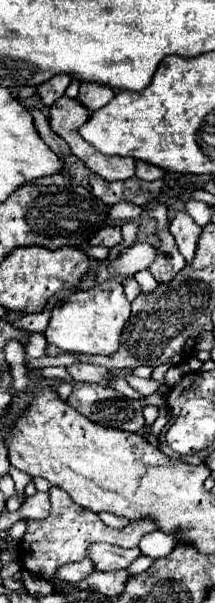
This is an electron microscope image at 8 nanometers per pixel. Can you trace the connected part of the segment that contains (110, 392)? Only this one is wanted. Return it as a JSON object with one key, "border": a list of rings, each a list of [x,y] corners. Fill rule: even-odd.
{"border":[[[74,383],[72,385],[72,395],[68,399],[68,405],[74,407],[76,411],[80,411],[84,417],[88,417],[90,421],[104,425],[104,427],[116,427],[122,431],[140,431],[140,427],[144,425],[144,417],[142,417],[142,409],[144,405],[158,405],[164,407],[166,405],[166,397],[168,391],[164,393],[162,389],[156,391],[152,397],[146,399],[128,399],[124,397],[120,391],[108,387],[108,385],[98,385],[98,383]]]}

